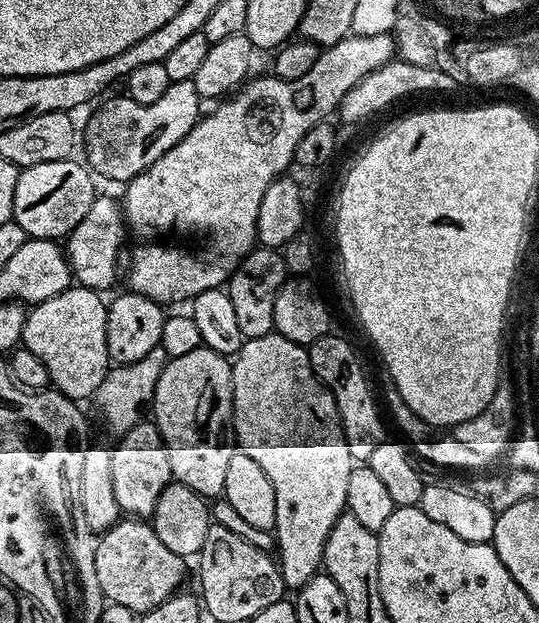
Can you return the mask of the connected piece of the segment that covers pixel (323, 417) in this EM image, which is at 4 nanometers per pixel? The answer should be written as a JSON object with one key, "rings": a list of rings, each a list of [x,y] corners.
{"rings":[[[274,330],[263,338],[245,340],[232,365],[235,440],[240,451],[259,462],[263,474],[271,478],[271,486],[275,486],[275,552],[286,589],[296,590],[318,575],[322,567],[327,534],[346,511],[347,481],[355,461],[347,450],[335,398],[313,373],[309,353],[302,345]]]}

